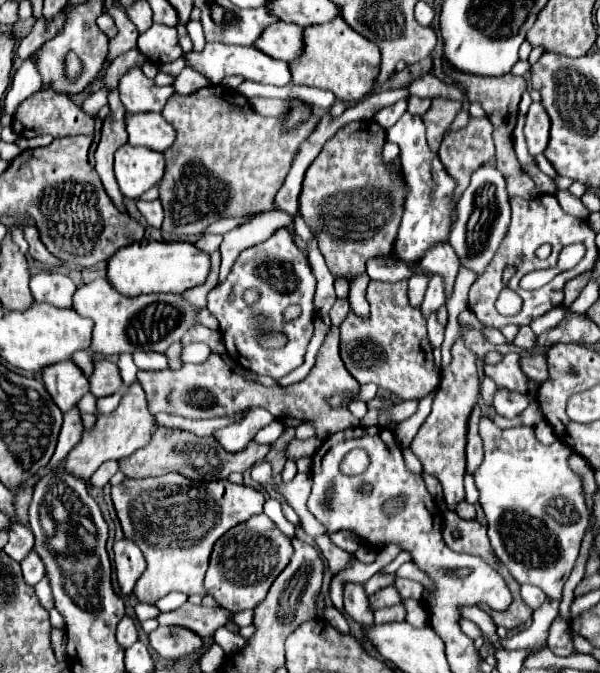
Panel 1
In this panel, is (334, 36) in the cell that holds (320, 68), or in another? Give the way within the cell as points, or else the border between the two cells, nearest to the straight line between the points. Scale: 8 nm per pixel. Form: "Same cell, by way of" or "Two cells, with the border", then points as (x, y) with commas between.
Same cell, by way of (320, 55)

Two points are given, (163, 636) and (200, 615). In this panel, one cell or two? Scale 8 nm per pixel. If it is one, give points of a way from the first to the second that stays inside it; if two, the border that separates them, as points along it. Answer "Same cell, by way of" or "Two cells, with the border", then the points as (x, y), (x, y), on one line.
Two cells, with the border (159, 626), (186, 628), (187, 630), (193, 631), (195, 634), (198, 634), (202, 638), (202, 640)

